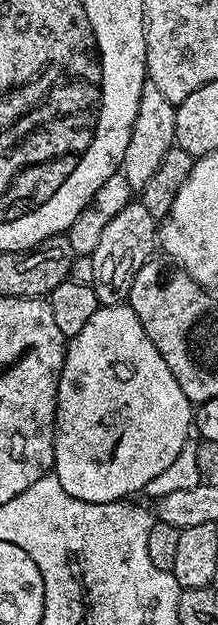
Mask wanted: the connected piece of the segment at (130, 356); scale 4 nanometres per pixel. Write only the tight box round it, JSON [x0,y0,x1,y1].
[52,302,194,503]

